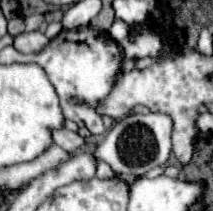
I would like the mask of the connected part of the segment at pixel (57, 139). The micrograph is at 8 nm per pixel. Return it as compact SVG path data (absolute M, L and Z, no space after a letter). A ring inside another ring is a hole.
M66 128L54 132L54 144L58 144L60 148L64 148L66 152L78 152L82 146L84 146L84 138L76 132L70 132Z

